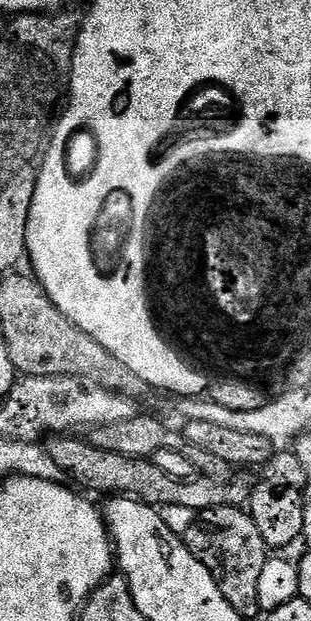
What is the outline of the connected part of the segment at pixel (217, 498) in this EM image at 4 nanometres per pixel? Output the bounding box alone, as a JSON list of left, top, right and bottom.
[45,433,253,512]

